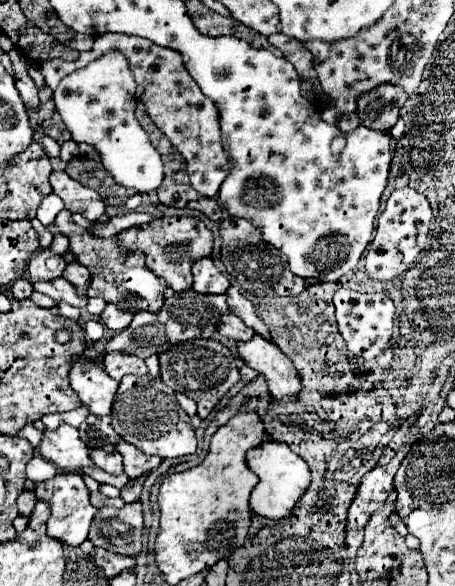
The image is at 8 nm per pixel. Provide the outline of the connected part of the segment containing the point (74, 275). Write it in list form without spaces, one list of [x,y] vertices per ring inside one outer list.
[[[69,263],[69,265],[65,267],[65,279],[71,281],[81,295],[83,295],[83,293],[87,291],[87,287],[89,287],[89,275],[91,275],[89,269],[85,269],[85,265],[81,265],[81,263]]]

